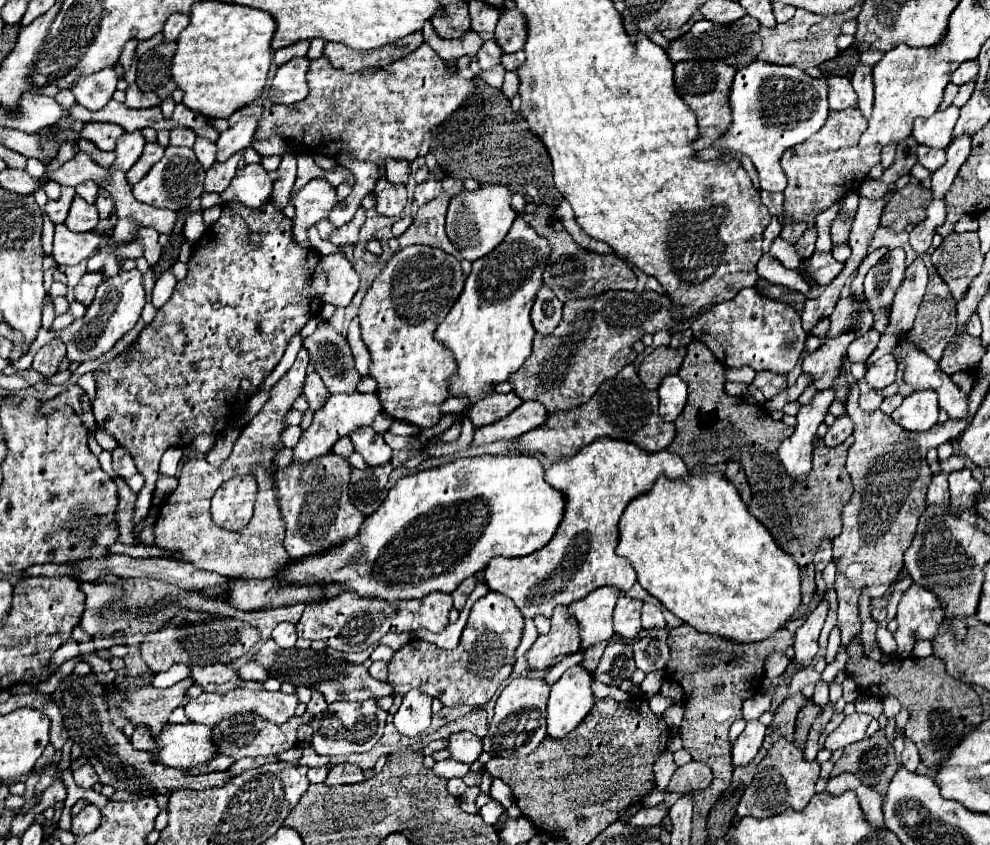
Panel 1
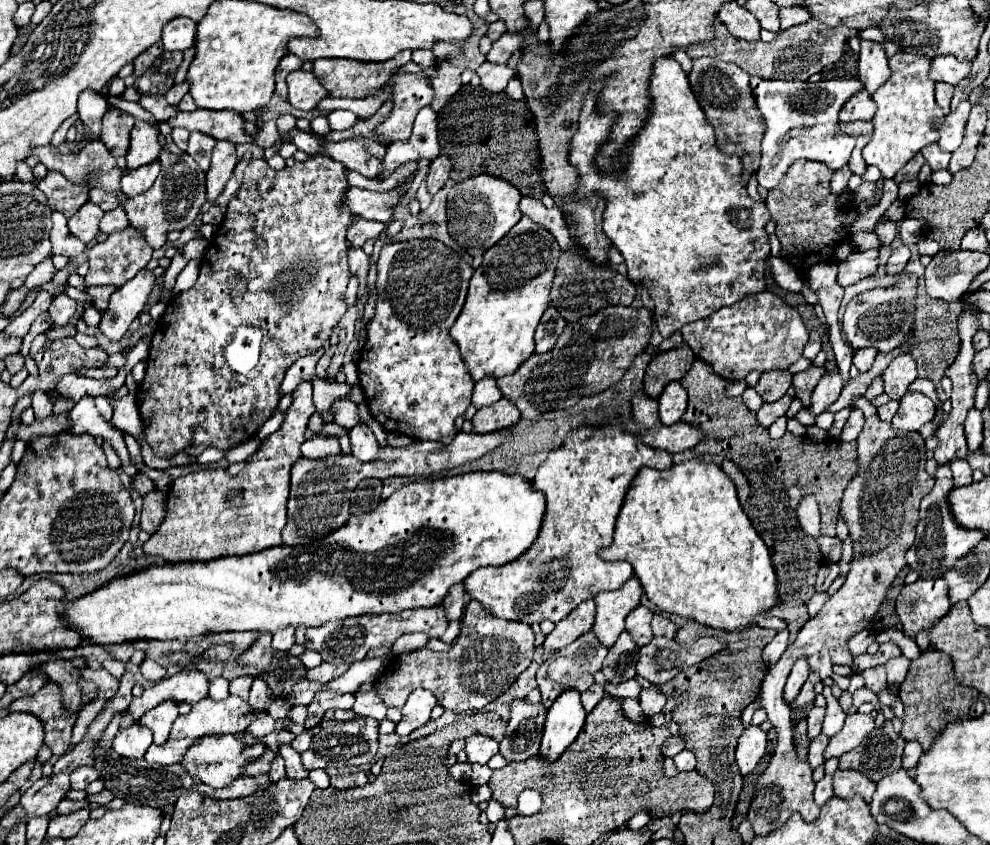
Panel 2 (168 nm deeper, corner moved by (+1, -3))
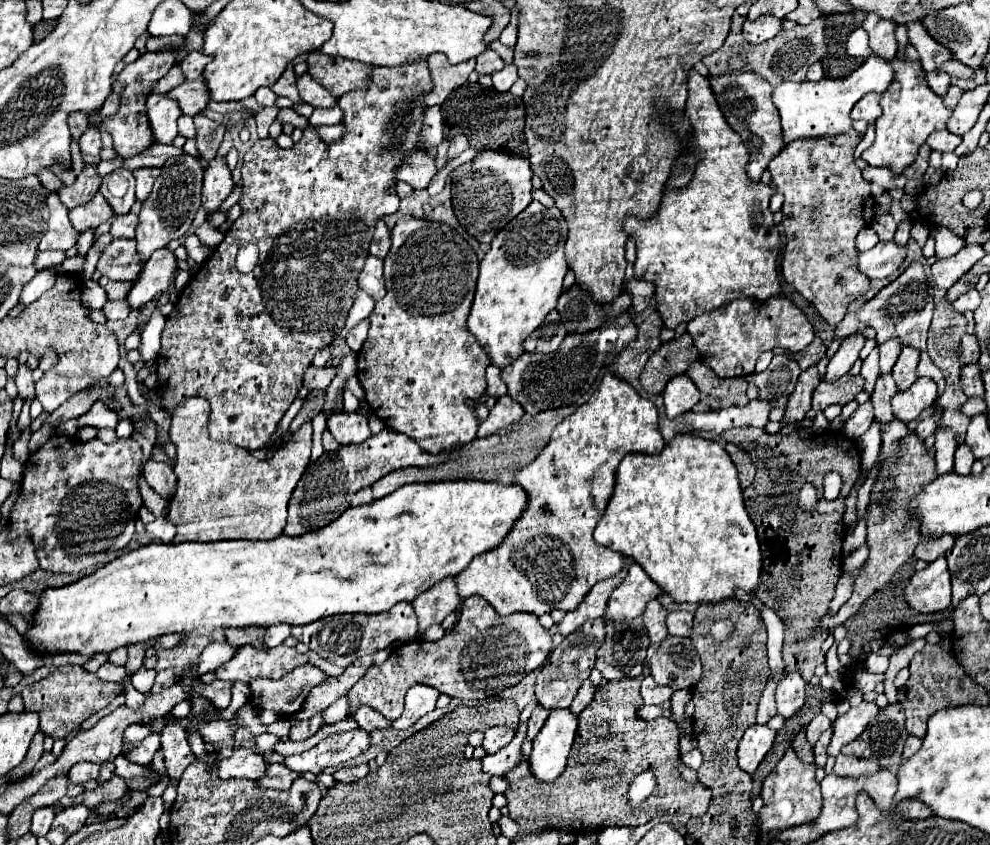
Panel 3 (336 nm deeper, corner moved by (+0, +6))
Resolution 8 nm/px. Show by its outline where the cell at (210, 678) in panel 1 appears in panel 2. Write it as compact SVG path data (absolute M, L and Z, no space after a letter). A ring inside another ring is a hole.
M183 670L171 678L157 682L153 688L145 690L141 698L133 698L127 712L131 714L133 722L137 722L145 712L153 710L153 706L165 700L173 700L177 704L181 702L197 704L199 700L207 698L207 688L209 688L209 682L203 672Z

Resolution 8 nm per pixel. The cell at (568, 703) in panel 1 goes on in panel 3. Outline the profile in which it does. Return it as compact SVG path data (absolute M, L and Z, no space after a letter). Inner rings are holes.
M554 709L534 739L530 769L540 781L554 781L566 767L566 759L578 727L578 715L570 709Z

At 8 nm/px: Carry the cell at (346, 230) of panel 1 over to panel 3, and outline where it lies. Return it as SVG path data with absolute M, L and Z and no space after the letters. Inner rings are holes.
M368 255L364 261L364 269L358 275L358 287L366 291L374 301L384 297L384 277L382 277L382 261L378 257Z

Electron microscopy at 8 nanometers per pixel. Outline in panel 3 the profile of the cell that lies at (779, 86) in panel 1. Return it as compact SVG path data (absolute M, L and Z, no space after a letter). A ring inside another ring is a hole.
M870 55L862 67L842 79L822 79L822 81L802 81L802 83L780 83L772 89L772 101L782 117L782 139L784 145L796 139L812 139L812 137L828 137L842 135L852 129L850 109L860 101L866 93L876 91L882 93L890 85L894 71L890 71L890 63Z

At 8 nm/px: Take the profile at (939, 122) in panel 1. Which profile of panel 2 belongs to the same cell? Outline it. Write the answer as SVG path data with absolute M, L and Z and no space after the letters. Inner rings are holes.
M963 100L955 112L947 114L943 118L943 122L939 124L939 146L945 150L945 152L955 152L955 148L961 144L963 140L963 134L965 134L965 124L969 120L969 110L971 110L971 102L969 100Z

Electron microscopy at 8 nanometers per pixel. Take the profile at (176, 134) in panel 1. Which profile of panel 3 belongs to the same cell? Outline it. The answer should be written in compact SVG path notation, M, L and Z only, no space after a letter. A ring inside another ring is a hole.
M180 115L178 117L178 133L182 135L182 137L194 137L196 135L196 127L194 127L194 123L192 123L192 117L188 117L188 115Z

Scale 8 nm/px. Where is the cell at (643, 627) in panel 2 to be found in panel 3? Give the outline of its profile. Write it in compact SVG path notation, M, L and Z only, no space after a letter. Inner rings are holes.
M650 601L642 613L644 617L644 629L648 631L648 637L652 643L660 643L664 637L668 637L664 619L666 619L666 609L658 601Z

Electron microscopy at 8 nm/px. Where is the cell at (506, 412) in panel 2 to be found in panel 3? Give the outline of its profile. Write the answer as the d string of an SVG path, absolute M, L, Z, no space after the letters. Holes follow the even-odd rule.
M508 395L498 397L496 405L490 409L490 415L486 421L480 423L478 427L478 437L486 437L492 435L494 431L500 431L516 421L520 421L524 415L524 409L520 403L516 403L514 399L510 399Z

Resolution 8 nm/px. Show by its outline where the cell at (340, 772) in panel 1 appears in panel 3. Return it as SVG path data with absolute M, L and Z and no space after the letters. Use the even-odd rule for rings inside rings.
M358 765L358 767L350 767L350 769L338 769L334 773L334 779L342 781L342 783L354 783L354 781L366 777L368 771L370 771L368 765Z

